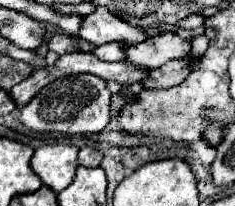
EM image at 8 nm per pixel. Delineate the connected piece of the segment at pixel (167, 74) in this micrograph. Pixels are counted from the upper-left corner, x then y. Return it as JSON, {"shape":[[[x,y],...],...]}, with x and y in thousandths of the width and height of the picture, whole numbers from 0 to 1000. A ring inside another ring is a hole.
{"shape":[[[719,296],[668,335],[651,335],[626,374],[626,393],[609,393],[617,432],[660,427],[728,427],[762,413],[813,345],[830,335],[830,316],[813,316],[813,335],[779,335],[770,296]]]}

